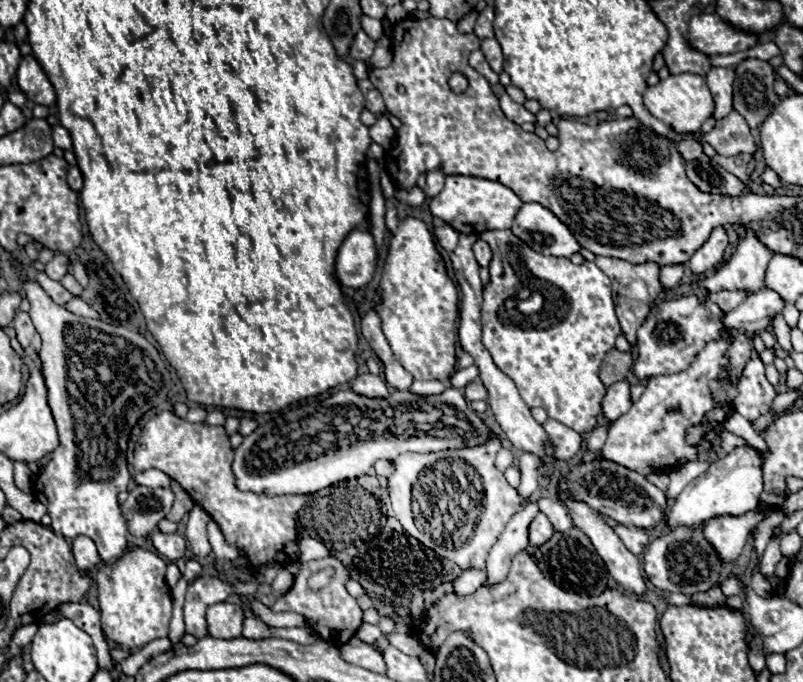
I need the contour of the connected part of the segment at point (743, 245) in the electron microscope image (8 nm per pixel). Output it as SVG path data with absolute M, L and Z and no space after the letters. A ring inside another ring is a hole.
M754 233L744 235L736 253L714 273L700 279L698 285L706 287L710 293L718 291L746 291L758 293L764 287L764 269L772 257Z

